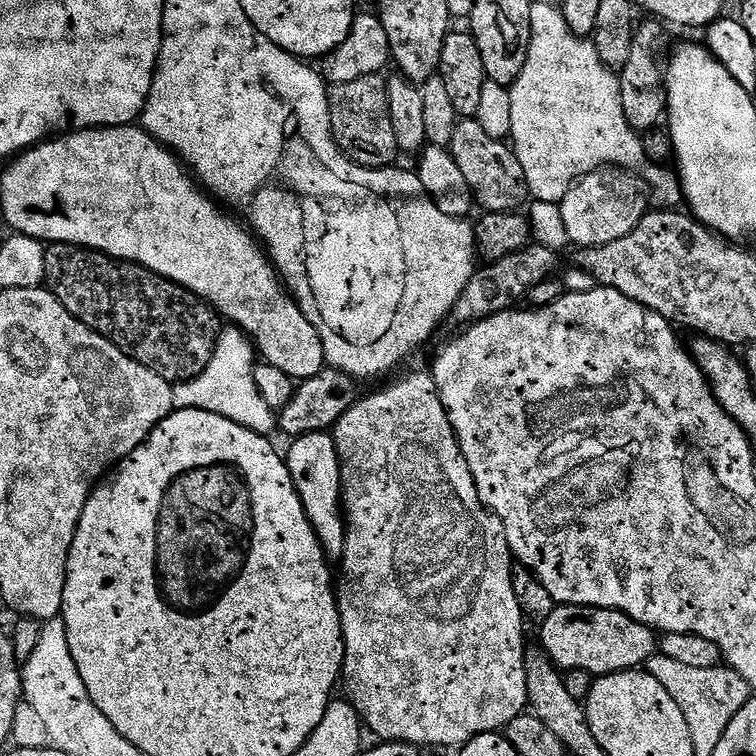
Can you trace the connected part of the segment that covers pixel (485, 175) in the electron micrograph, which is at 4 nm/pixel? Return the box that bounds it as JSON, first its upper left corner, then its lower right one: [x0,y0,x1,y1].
[450,118,529,212]

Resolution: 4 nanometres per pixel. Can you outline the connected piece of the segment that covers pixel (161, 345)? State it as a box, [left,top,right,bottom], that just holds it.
[44,243,222,386]

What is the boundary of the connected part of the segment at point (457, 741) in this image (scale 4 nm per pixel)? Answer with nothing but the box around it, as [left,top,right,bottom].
[330,371,528,750]

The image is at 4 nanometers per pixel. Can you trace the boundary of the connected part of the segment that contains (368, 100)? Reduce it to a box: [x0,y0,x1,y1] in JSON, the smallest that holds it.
[328,75,400,168]

